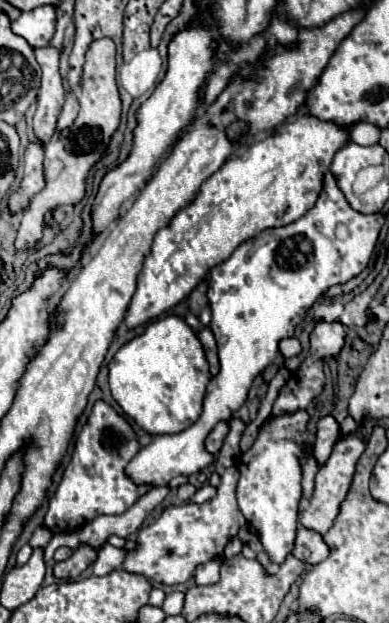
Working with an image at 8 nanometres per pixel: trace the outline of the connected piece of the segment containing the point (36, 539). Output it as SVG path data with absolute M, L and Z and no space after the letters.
M39 526L39 528L33 532L29 544L31 544L33 548L37 548L37 546L43 548L43 546L47 546L47 542L51 540L51 536L53 536L53 534L49 534L49 530L45 530L45 526Z

